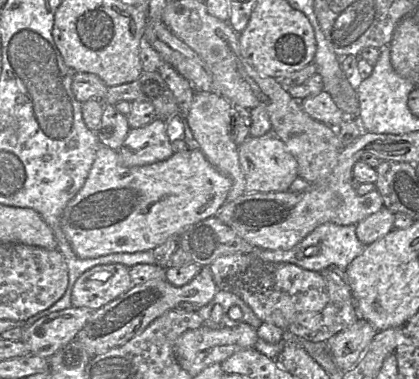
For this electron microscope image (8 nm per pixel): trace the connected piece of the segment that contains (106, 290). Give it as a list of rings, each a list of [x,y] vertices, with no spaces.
[[[122,264],[99,265],[84,272],[72,290],[72,306],[98,310],[133,287],[129,268]]]

